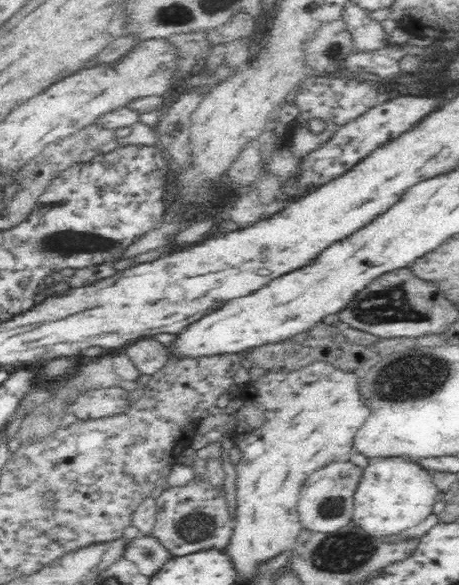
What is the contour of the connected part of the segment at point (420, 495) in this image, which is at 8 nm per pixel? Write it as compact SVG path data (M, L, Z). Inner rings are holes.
M389 457L389 459L375 459L375 461L360 461L369 463L363 469L361 481L354 493L351 524L359 525L361 529L373 537L381 539L397 539L413 531L405 531L409 527L419 525L423 519L433 514L433 507L441 495L437 495L438 486L433 477L417 465L418 461L409 461L403 457Z

